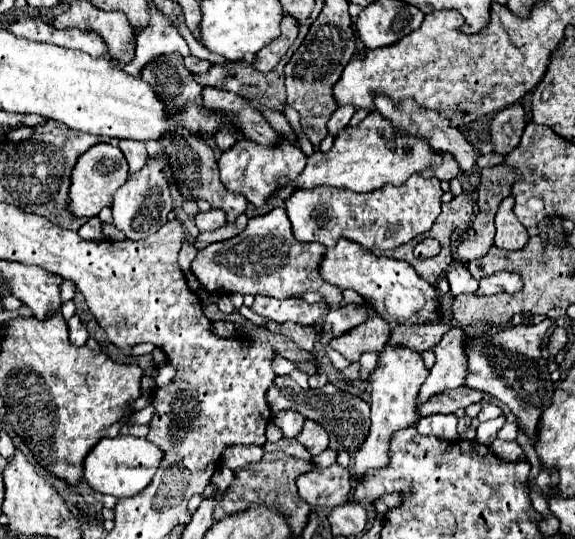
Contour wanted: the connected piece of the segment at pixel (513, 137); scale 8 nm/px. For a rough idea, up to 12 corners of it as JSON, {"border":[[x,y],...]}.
{"border":[[507,106],[495,114],[491,144],[507,156],[525,128],[523,106]]}

